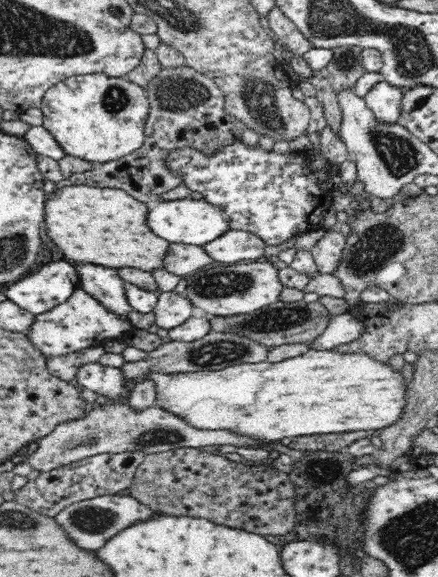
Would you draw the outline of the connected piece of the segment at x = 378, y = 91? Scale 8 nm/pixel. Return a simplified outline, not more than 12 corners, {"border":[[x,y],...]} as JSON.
{"border":[[383,79],[363,98],[376,120],[397,122],[402,92]]}

